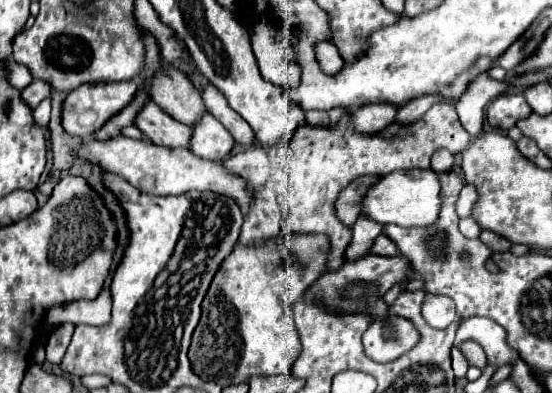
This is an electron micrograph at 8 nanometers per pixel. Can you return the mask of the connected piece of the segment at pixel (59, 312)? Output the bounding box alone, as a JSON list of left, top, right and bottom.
[46,290,110,326]

